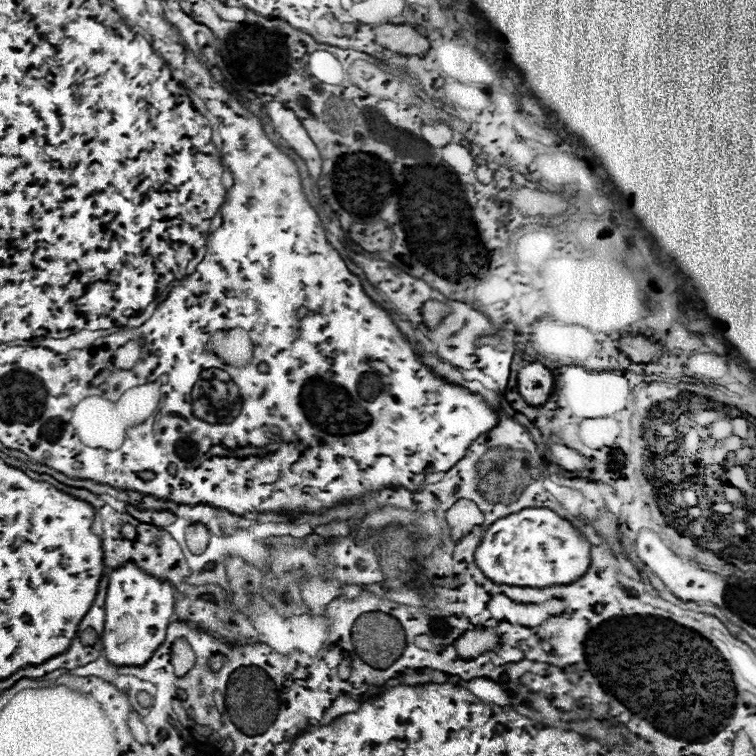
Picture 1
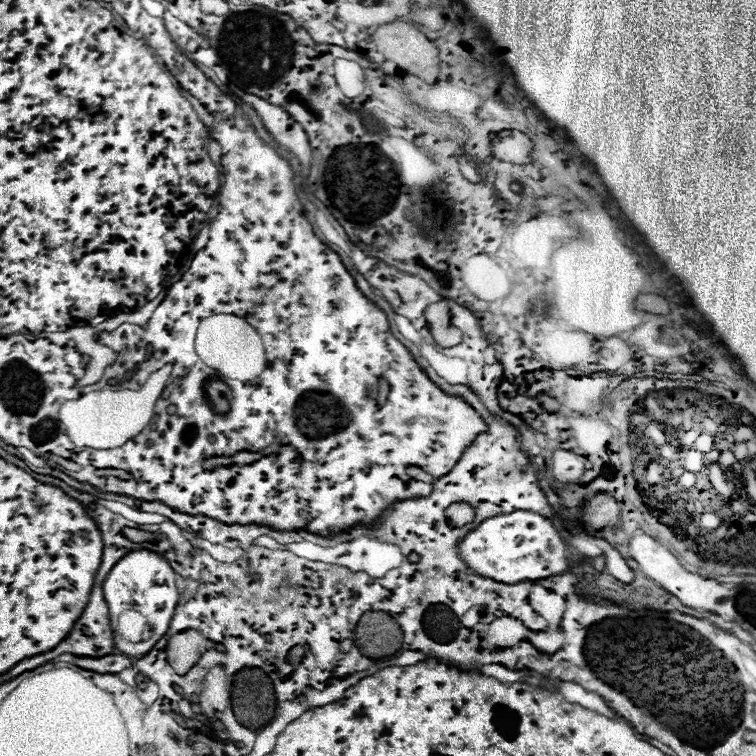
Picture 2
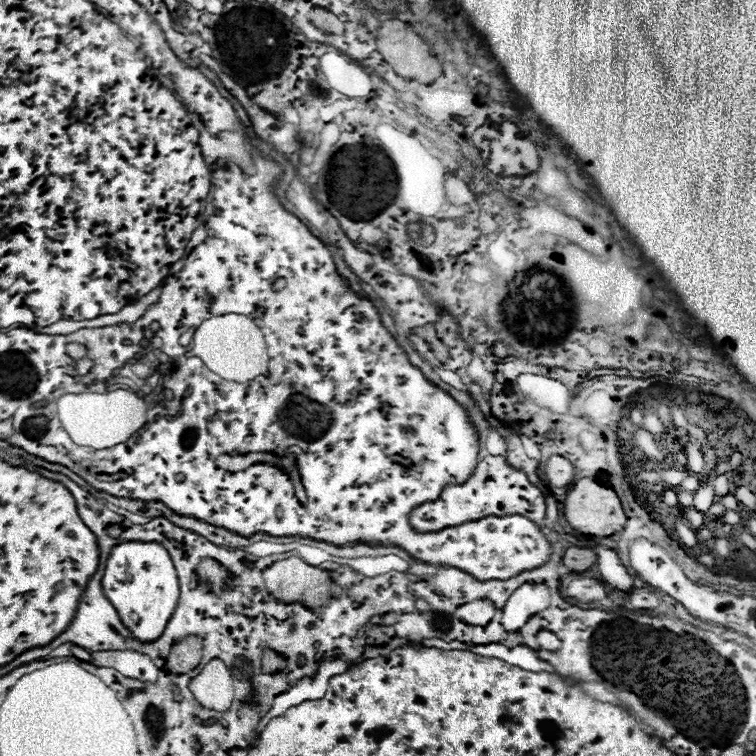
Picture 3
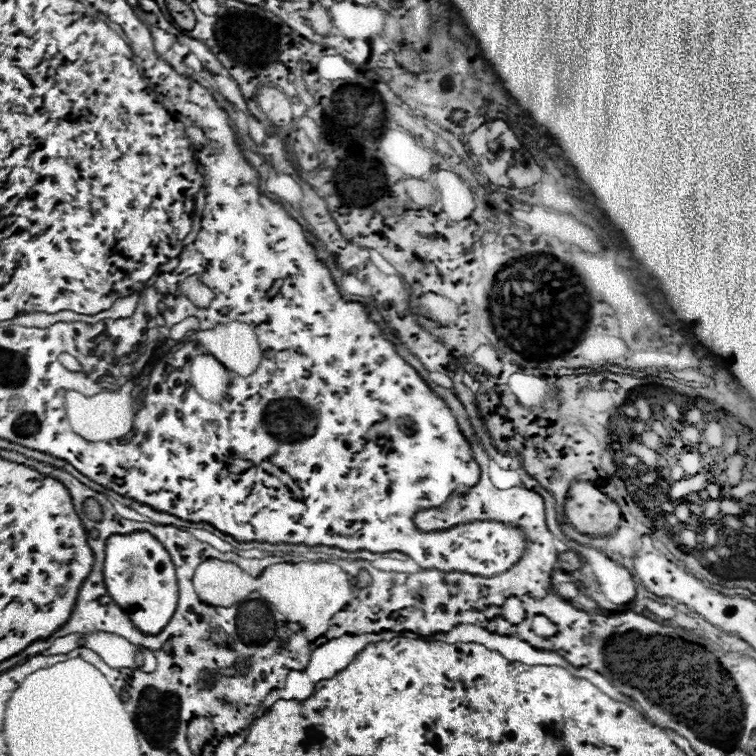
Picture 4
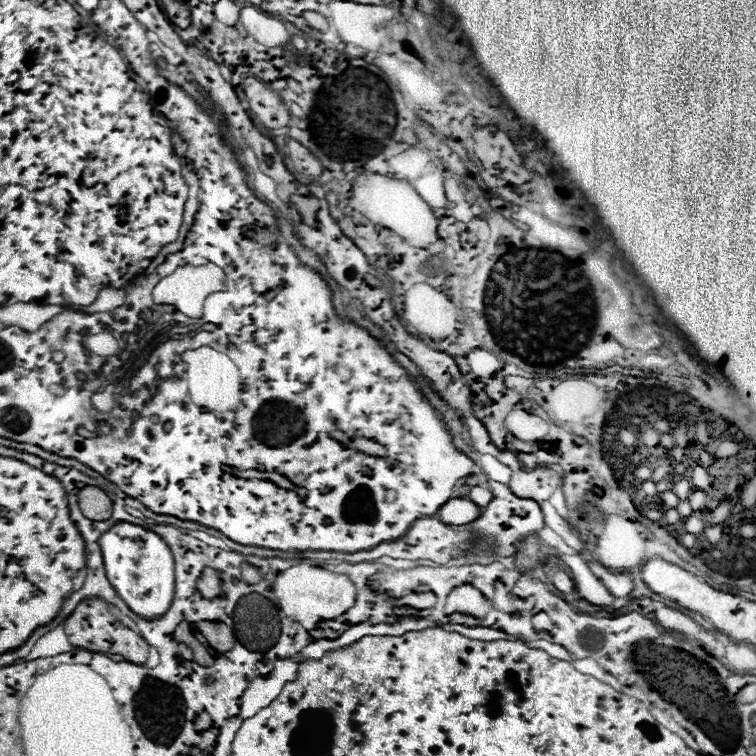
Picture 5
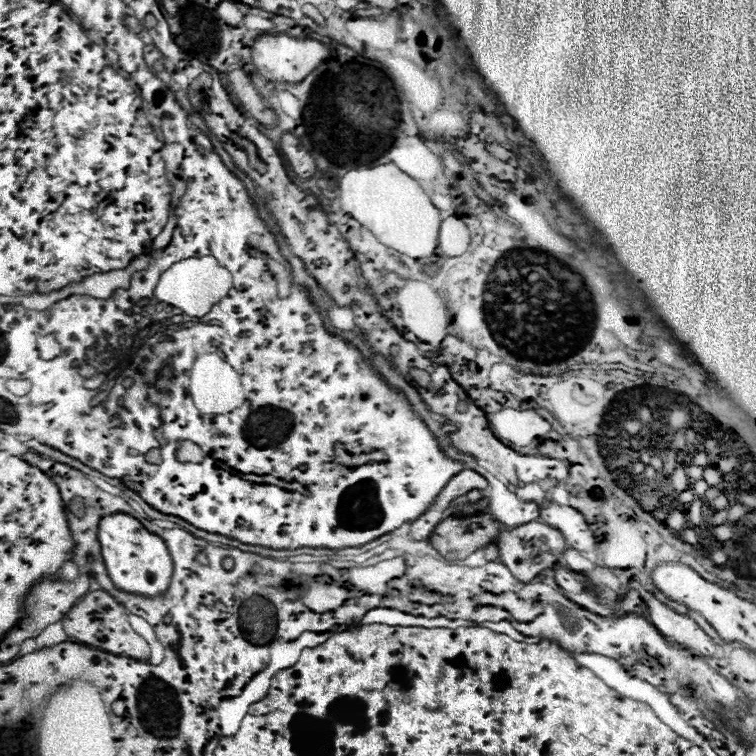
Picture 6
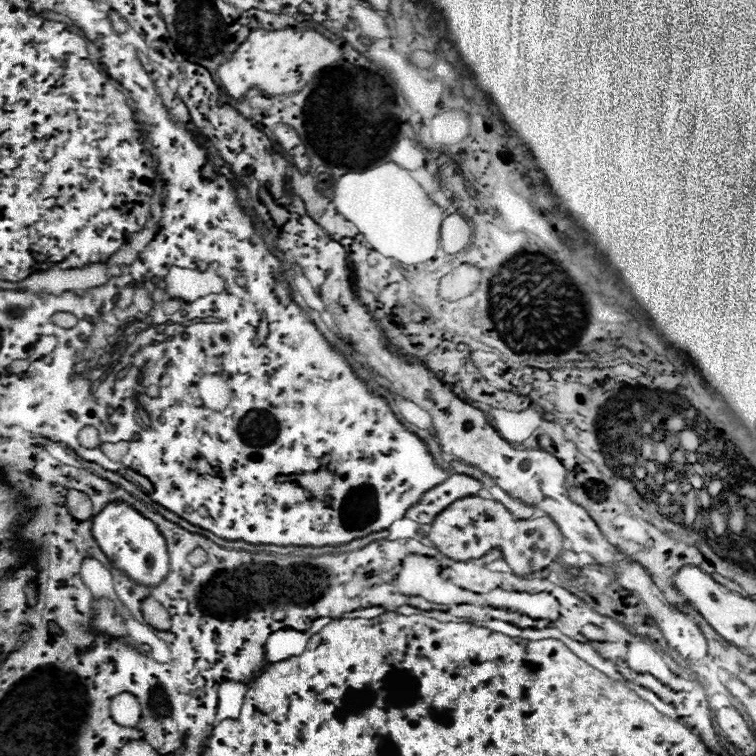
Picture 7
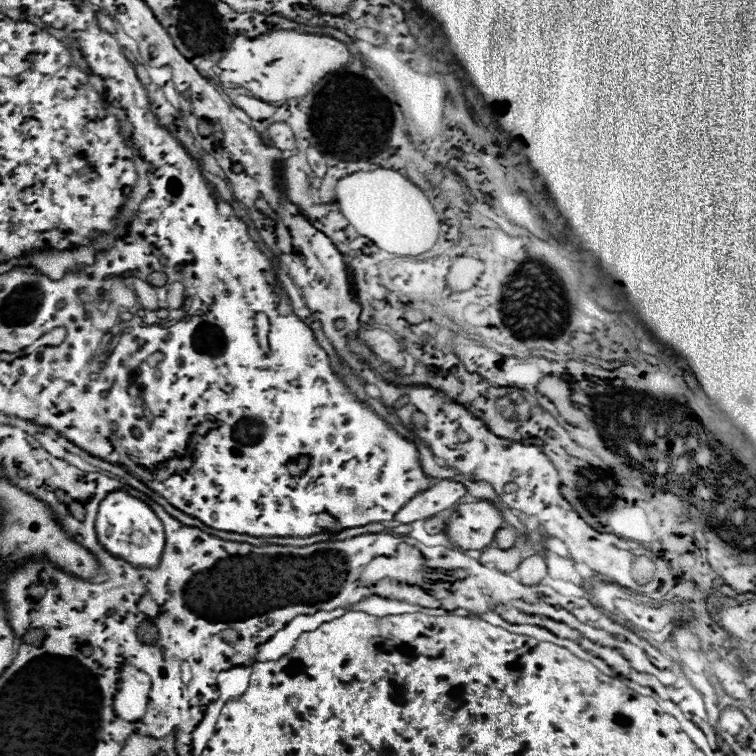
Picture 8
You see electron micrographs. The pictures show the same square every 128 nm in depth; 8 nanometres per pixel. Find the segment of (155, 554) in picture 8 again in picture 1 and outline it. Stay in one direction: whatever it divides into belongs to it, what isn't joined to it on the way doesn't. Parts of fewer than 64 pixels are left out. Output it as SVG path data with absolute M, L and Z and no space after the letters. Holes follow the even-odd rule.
M126 562L124 566L112 570L108 576L108 592L106 592L106 620L104 620L104 658L114 666L142 666L146 664L154 650L164 642L166 628L170 624L174 612L174 588L168 580L160 580L134 562ZM124 614L134 618L132 624L120 622Z

